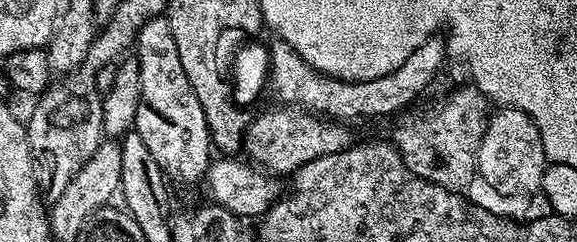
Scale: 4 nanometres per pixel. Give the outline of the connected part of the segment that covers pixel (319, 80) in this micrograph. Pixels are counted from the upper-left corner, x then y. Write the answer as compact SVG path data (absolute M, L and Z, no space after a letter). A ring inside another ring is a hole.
M434 33L409 55L407 62L382 78L363 81L341 81L308 66L286 42L273 37L268 47L271 54L270 84L281 103L297 106L332 120L388 116L410 105L432 82L447 61L446 36Z

